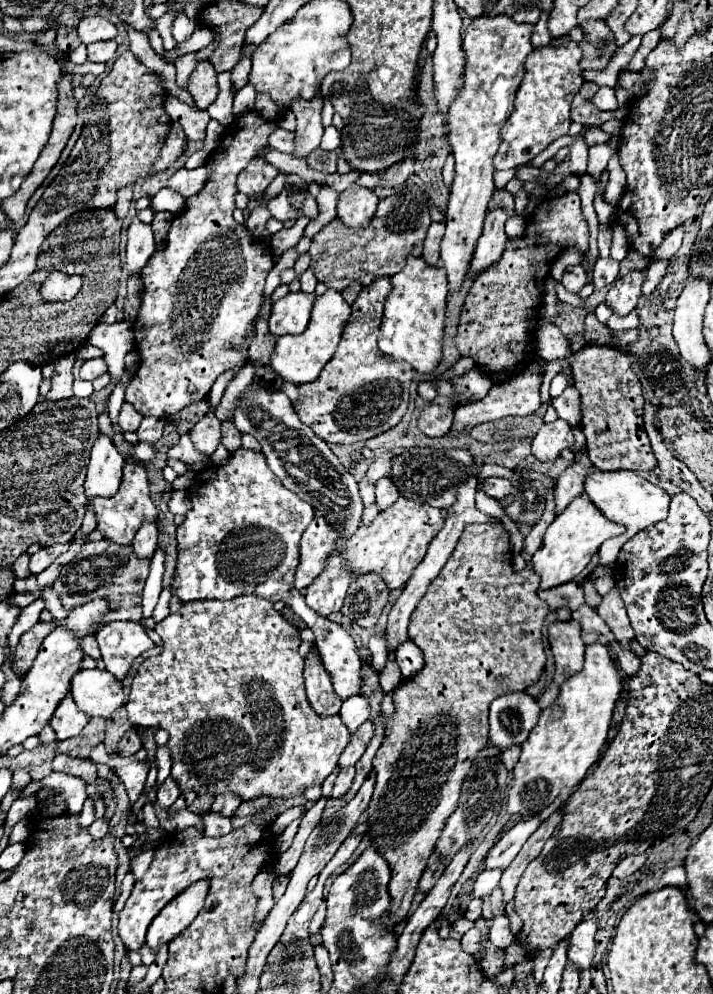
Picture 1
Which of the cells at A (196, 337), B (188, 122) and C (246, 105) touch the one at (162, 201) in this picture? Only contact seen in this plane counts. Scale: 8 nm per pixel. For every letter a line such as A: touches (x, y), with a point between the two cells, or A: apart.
A: touches (183, 209)
B: apart
C: apart

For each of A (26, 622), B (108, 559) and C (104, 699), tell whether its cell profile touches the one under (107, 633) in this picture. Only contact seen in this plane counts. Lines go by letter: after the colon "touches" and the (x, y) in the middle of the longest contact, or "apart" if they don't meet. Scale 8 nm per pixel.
A: apart
B: touches (118, 620)
C: touches (113, 674)

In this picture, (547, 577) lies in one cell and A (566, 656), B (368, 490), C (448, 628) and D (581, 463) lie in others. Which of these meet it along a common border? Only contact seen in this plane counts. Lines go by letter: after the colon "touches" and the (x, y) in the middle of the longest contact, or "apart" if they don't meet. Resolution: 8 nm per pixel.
A: apart
B: apart
C: touches (537, 574)
D: touches (569, 503)

